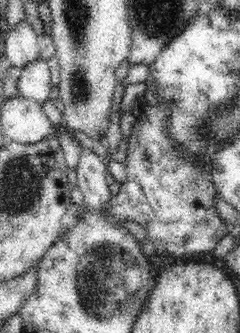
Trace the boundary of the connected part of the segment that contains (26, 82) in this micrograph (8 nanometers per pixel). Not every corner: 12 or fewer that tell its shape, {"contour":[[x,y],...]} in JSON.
{"contour":[[37,59],[22,68],[18,95],[43,104],[56,83],[55,66]]}

